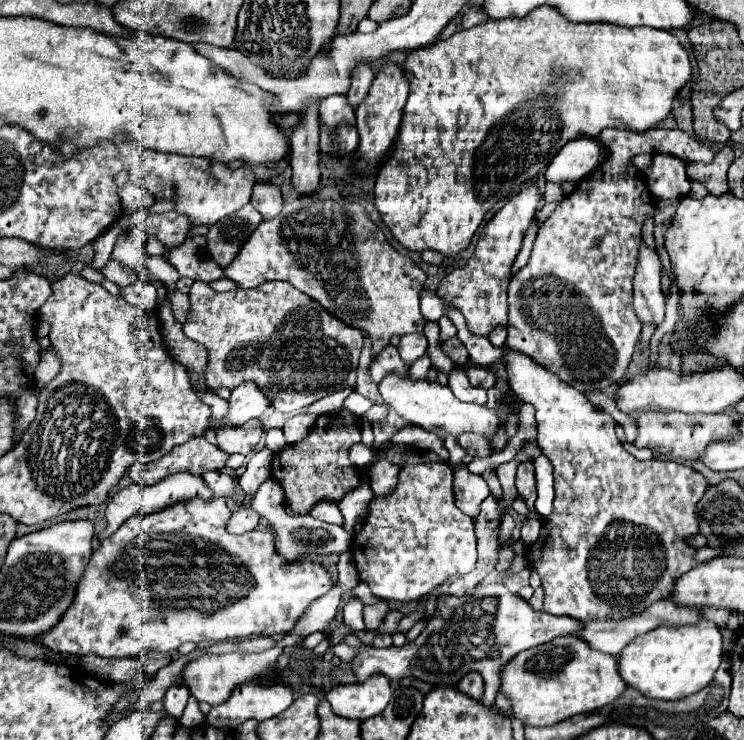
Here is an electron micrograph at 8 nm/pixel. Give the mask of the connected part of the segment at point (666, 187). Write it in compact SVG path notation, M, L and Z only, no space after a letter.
M654 155L652 167L641 173L649 192L658 201L672 201L690 193L692 181L686 175L686 163L682 159L674 159L672 155Z

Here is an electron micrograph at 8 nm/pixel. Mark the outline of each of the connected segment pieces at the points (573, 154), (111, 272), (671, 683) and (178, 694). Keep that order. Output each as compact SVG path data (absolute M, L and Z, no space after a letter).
M580 135L572 143L566 143L562 151L552 159L544 177L552 183L578 183L582 177L590 175L600 163L600 141L594 137Z
M108 261L106 263L106 267L102 269L102 275L106 277L106 279L110 279L110 281L114 281L116 285L130 285L132 283L132 271L128 271L128 269L122 269L122 267L112 267L112 265L118 265L118 261Z
M700 619L694 625L662 625L632 639L620 653L620 677L650 699L676 701L702 691L722 663L722 635L716 623Z
M182 681L174 683L174 685L168 687L168 691L166 691L166 697L164 697L164 709L166 709L176 721L180 719L184 707L186 707L188 695L190 695L190 691L188 691L188 687L186 687Z

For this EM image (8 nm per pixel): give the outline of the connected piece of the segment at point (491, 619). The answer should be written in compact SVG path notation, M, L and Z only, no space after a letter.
M490 583L478 585L472 597L442 597L438 615L430 619L428 627L404 647L392 645L378 649L364 645L356 635L346 635L342 643L356 651L356 657L350 661L350 665L358 681L374 673L384 673L392 681L402 677L416 677L438 687L456 687L458 679L462 679L466 673L478 671L486 683L482 701L494 703L494 697L500 689L500 671L512 657L516 657L520 651L548 643L560 635L572 635L580 629L582 621L568 615L536 611L528 601L510 593L502 583Z

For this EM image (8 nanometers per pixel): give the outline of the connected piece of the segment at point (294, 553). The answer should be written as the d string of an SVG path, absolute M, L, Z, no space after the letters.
M268 477L258 487L258 491L248 499L248 507L254 509L260 517L266 519L268 527L274 533L276 551L286 561L302 559L302 557L308 557L308 555L310 557L318 557L318 555L330 555L330 553L344 553L344 551L348 551L348 543L350 541L348 541L348 531L344 527L318 521L312 515L292 515L292 513L288 513L286 503L284 503L284 489L282 489L282 485L274 477Z

